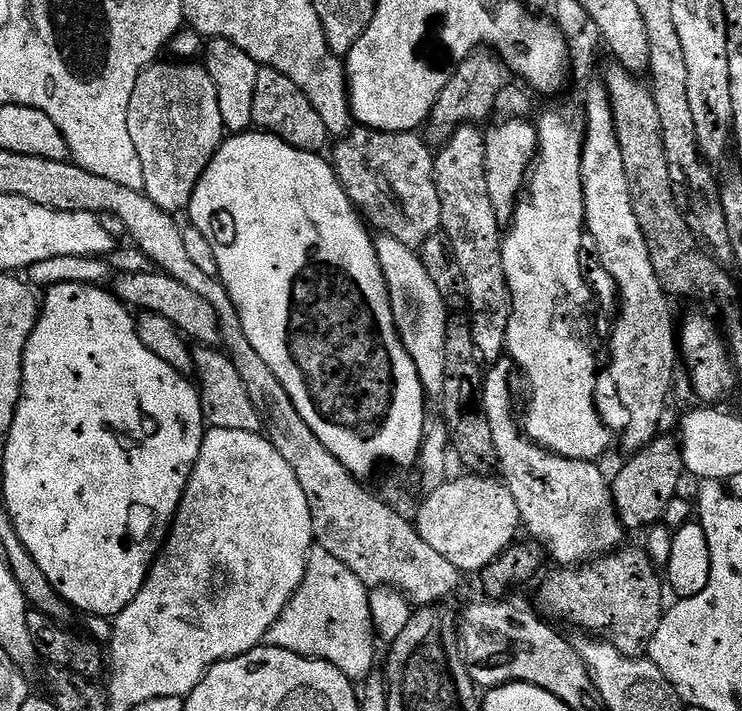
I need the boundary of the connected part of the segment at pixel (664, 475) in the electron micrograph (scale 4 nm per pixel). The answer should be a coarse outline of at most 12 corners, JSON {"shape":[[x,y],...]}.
{"shape":[[657,435],[610,480],[625,529],[661,523],[686,477],[682,445]]}

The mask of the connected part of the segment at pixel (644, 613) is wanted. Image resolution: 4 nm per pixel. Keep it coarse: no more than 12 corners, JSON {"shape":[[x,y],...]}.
{"shape":[[643,547],[564,566],[545,617],[640,658],[666,584]]}

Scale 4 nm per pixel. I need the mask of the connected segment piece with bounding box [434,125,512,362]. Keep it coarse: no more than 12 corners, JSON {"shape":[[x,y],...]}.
{"shape":[[485,135],[435,153],[442,230],[466,274],[476,351],[508,347],[512,293]]}

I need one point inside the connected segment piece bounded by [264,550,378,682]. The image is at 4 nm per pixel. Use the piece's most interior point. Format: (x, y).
(329, 618)

